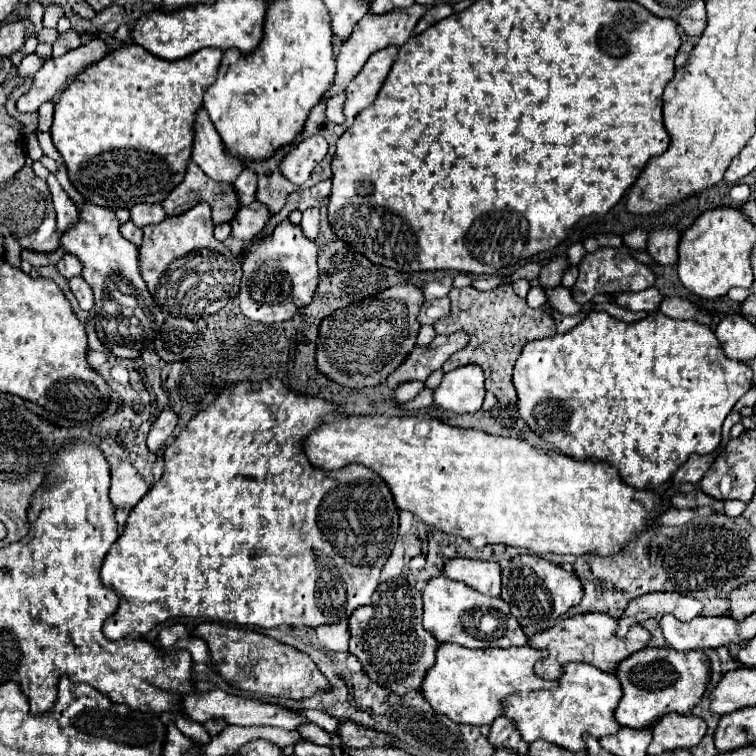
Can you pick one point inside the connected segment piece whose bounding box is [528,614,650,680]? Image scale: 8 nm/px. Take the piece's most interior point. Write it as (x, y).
(589, 638)

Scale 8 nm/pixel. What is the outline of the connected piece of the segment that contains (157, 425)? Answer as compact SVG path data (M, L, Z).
M164 408L160 412L160 416L156 418L156 422L152 424L150 434L148 434L148 448L150 448L150 452L158 454L166 446L166 440L172 436L176 424L178 424L178 416L170 408Z

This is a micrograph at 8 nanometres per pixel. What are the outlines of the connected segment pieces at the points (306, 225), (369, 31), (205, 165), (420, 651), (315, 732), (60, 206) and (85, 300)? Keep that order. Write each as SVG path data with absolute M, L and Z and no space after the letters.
M312 207L305 210L302 213L300 226L302 230L304 230L304 234L306 234L308 238L312 238L312 240L314 240L314 238L316 238L316 234L318 234L320 230L319 208Z
M414 4L412 8L406 8L406 10L396 8L396 10L384 12L384 14L380 14L380 16L372 16L372 14L368 12L368 14L356 24L352 36L342 44L340 54L338 54L338 58L336 58L336 66L338 66L336 80L334 80L332 88L324 94L324 98L330 98L332 94L344 90L344 88L350 84L350 80L356 76L356 72L360 72L360 68L366 64L366 60L368 60L374 52L386 48L388 44L402 46L402 44L410 38L410 34L414 32L414 26L418 24L420 16L424 16L426 10L430 10L430 8L424 8L424 6L420 6L420 4Z
M198 110L194 118L194 146L192 160L204 170L204 174L212 176L212 180L234 182L238 174L244 170L238 158L226 156L222 148L222 140L212 126L206 110Z
M404 578L380 584L372 596L372 604L352 612L350 634L350 652L362 662L364 672L398 694L418 690L424 674L434 664L438 642L422 628L420 592Z
M312 722L300 724L298 732L300 732L302 738L306 738L306 740L310 740L310 742L316 742L316 744L324 744L324 746L340 746L340 744L342 744L336 734L330 734L330 732L326 732L324 728L320 728L320 726L312 724Z
M50 174L46 182L48 182L48 188L52 192L54 208L56 208L56 214L58 214L58 232L64 232L68 228L68 224L76 222L76 206L70 200L70 196L62 190L62 186L58 184L54 174Z
M74 276L74 278L70 278L70 290L72 290L74 296L78 298L80 308L84 308L84 310L92 310L92 306L94 306L92 288L88 288L88 284L84 282L82 276Z

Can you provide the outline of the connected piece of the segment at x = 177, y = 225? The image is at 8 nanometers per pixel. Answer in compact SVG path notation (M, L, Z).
M200 202L188 212L180 216L168 216L160 224L144 226L144 242L140 246L140 272L144 276L144 282L148 286L148 292L152 294L154 302L170 316L188 316L188 320L196 320L204 314L220 312L232 298L236 298L242 278L242 268L238 258L214 238L212 234L214 222L210 218L208 204Z

